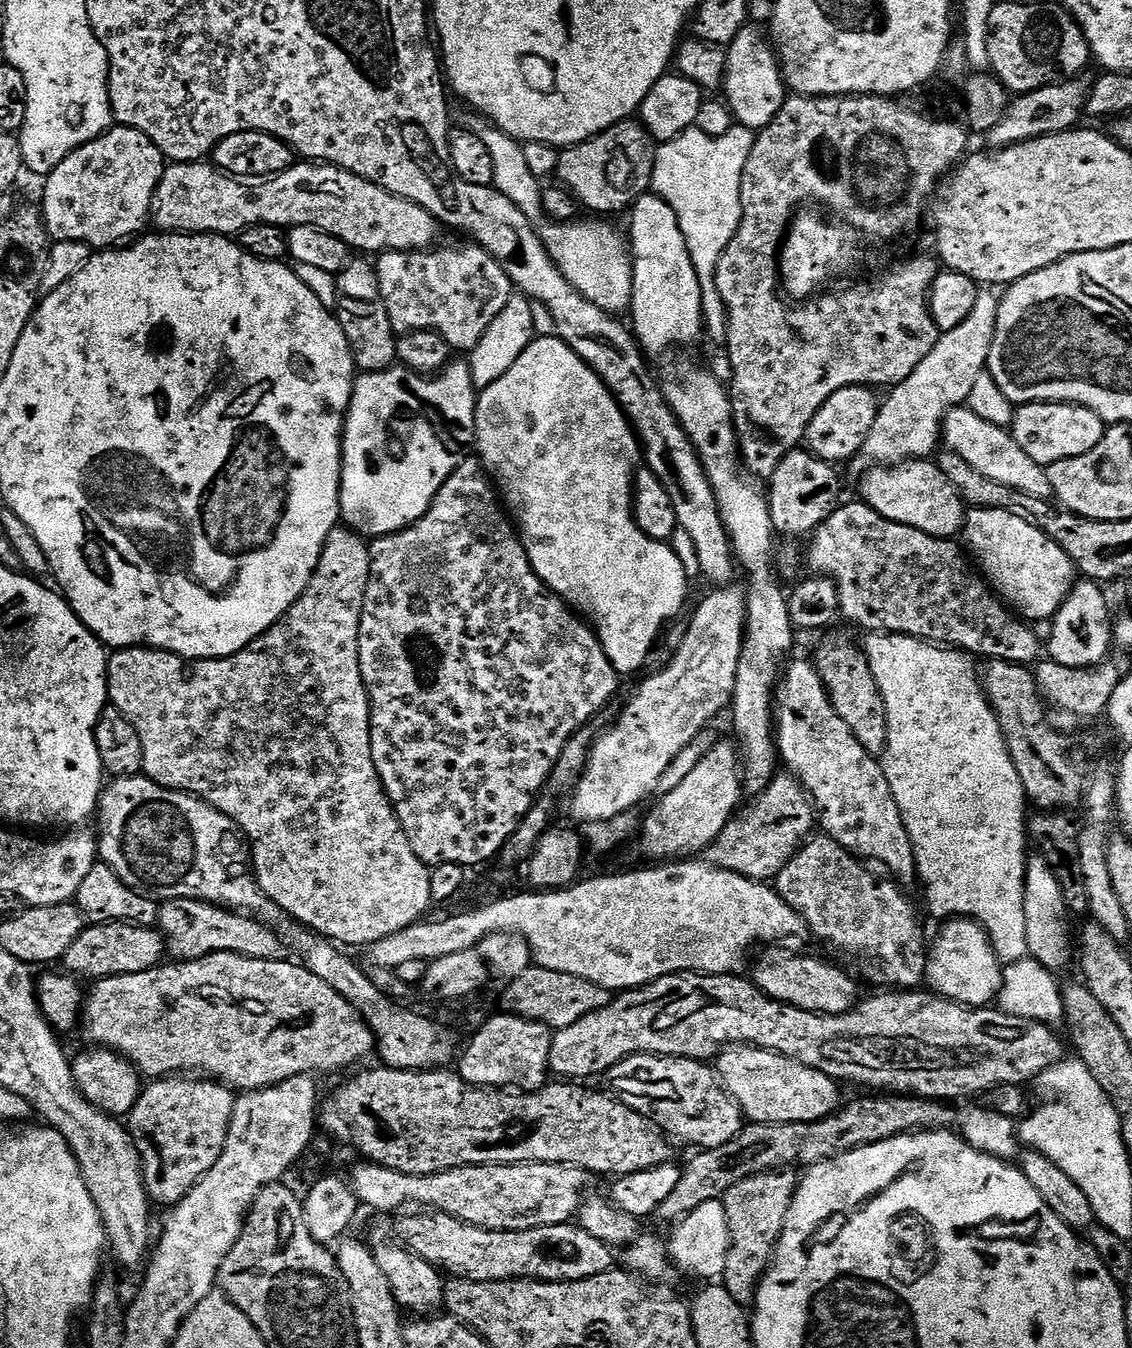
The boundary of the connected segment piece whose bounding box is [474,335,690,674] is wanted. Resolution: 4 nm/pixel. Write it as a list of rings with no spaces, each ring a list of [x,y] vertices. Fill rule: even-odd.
[[[555,335],[537,338],[525,350],[522,358],[518,358],[518,362],[514,362],[514,366],[510,366],[510,370],[506,370],[502,378],[498,378],[498,382],[494,382],[479,393],[476,402],[474,448],[475,451],[480,451],[478,453],[480,463],[494,481],[495,487],[502,493],[503,507],[510,513],[518,529],[518,535],[524,541],[524,549],[538,578],[542,578],[542,582],[551,592],[571,605],[581,617],[590,621],[597,638],[600,639],[600,645],[610,658],[617,674],[638,671],[647,662],[648,655],[651,654],[652,647],[655,646],[656,639],[664,628],[664,623],[674,619],[683,610],[690,578],[682,570],[682,562],[678,562],[671,547],[659,540],[651,540],[632,517],[632,478],[641,463],[642,449],[632,425],[628,423],[628,417],[624,415],[619,402],[613,398],[612,391],[598,378],[598,374],[594,374],[594,370],[590,370],[590,366],[586,366],[586,362],[582,362],[582,358],[578,358],[578,354],[574,354],[574,350],[570,350],[570,346],[563,344]]]

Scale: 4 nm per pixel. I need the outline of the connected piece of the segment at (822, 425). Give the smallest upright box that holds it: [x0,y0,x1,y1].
[803,385,880,464]

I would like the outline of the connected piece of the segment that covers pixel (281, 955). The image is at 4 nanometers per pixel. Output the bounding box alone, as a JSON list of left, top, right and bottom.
[158,900,286,961]

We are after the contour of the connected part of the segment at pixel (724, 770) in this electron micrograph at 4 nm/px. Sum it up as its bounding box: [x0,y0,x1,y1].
[640,739,745,862]

